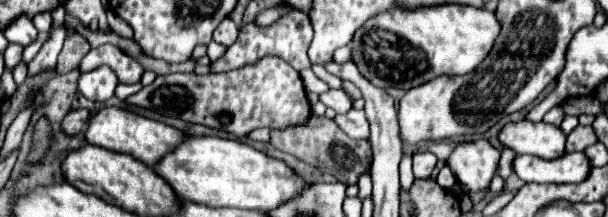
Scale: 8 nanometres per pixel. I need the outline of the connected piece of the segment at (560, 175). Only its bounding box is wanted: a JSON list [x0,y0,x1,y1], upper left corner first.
[514,152,592,184]

